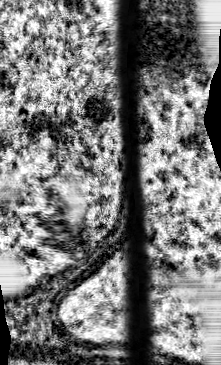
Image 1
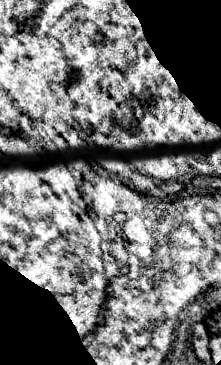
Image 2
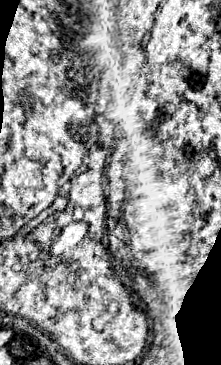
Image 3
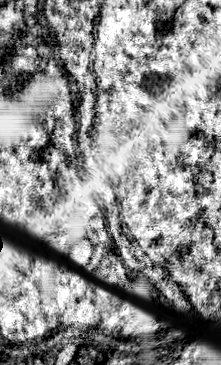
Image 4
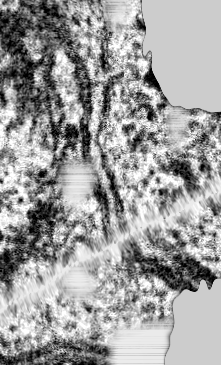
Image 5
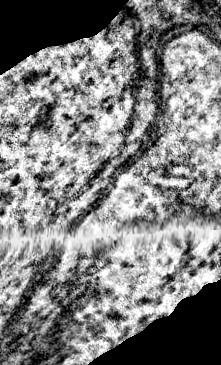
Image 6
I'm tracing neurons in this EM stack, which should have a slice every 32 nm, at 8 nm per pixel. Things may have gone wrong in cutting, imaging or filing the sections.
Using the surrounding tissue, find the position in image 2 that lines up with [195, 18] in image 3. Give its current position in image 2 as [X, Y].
[17, 46]

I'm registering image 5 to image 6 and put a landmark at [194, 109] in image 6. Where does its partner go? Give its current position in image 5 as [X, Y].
[129, 303]

